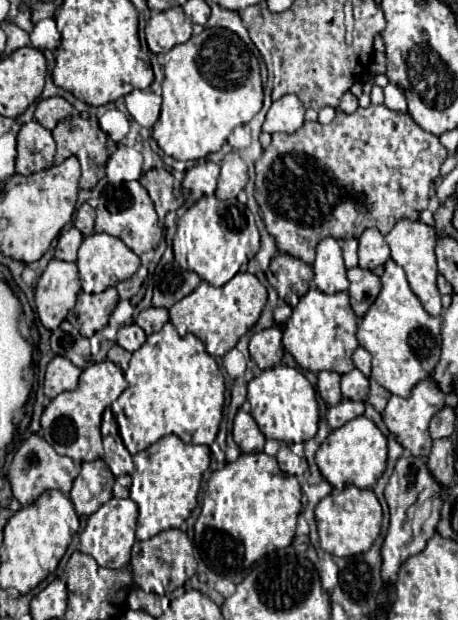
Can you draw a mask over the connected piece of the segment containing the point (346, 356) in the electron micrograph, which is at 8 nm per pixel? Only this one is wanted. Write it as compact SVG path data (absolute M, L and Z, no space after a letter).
M310 288L298 302L298 306L292 310L292 316L288 318L284 326L284 348L294 356L294 360L310 370L334 370L338 374L346 374L354 368L352 364L352 352L356 350L356 314L348 302L346 292L326 294L318 288Z

